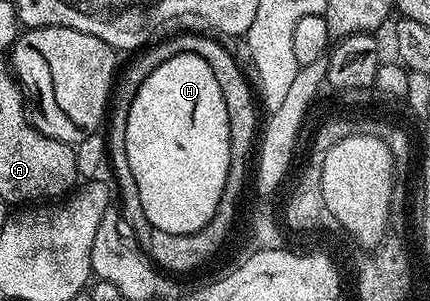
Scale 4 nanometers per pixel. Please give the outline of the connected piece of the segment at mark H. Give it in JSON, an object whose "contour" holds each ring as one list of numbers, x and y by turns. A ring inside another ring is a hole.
{"contour":[[187,49,181,51,181,55,172,55,169,59,161,58,153,66,147,83,139,91,139,96,134,97,134,101,130,105,130,113,126,119,126,131,128,133,126,149,130,152,132,158,134,179,140,182,142,205,148,210,150,225,162,229,162,233,193,235,198,233,198,229,202,229,214,217,228,180,230,161,232,160,230,153,230,117,226,113,226,100,222,97,222,85,218,85,218,77,214,77,214,69,210,69,210,65,206,65,206,61,200,58,196,52]]}

